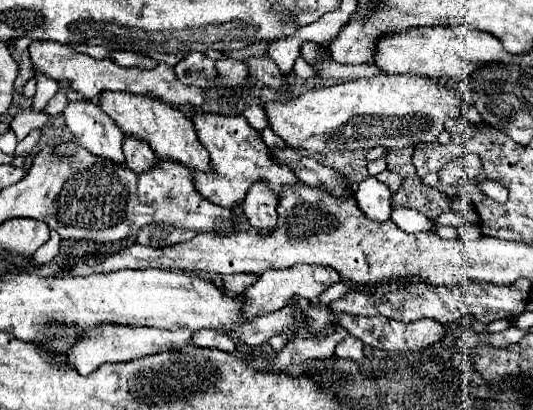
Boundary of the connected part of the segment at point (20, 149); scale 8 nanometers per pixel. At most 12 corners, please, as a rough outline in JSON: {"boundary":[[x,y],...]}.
{"boundary":[[39,130],[31,132],[19,142],[17,156],[27,154],[37,146]]}

